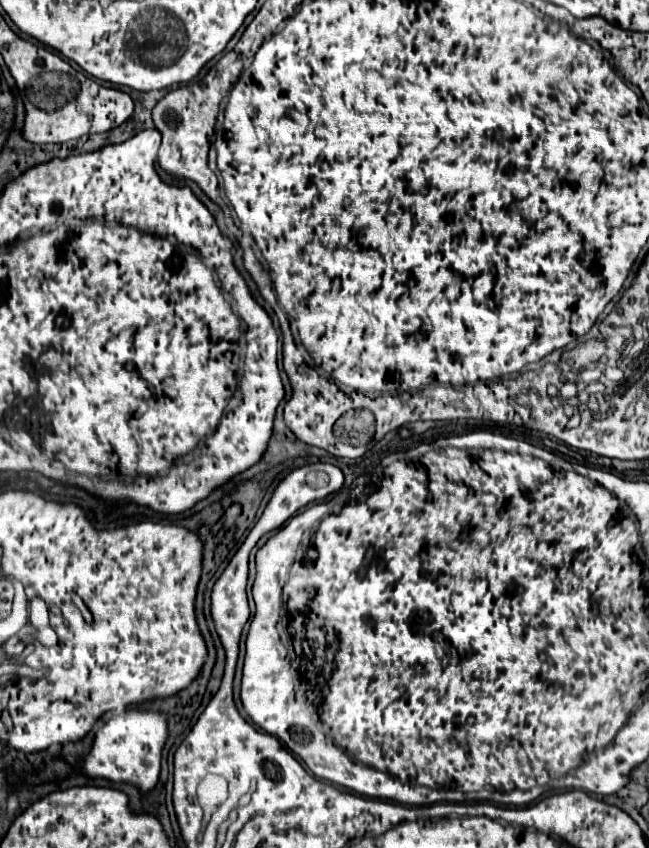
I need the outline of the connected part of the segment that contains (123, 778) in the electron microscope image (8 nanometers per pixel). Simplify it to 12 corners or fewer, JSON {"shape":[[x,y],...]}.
{"shape":[[127,710],[95,736],[91,778],[159,780],[165,716]]}

